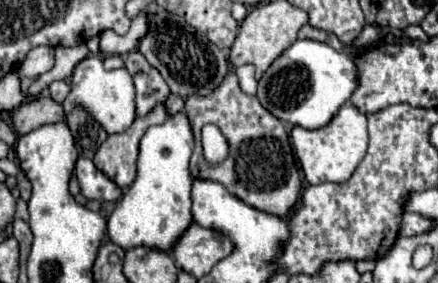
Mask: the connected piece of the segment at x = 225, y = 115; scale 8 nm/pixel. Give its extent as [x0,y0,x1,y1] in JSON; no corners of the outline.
[184,72,302,216]

